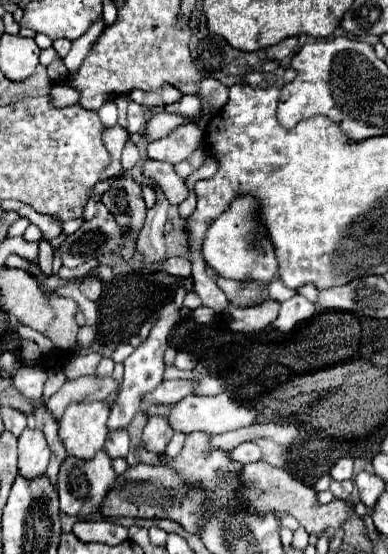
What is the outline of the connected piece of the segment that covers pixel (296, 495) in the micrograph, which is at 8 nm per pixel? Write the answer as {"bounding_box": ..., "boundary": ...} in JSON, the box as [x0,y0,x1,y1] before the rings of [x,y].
{"bounding_box":[242,462,348,538],"boundary":[[[256,462],[256,464],[244,464],[244,474],[242,474],[242,494],[244,502],[256,512],[272,510],[276,516],[280,514],[292,514],[308,534],[322,534],[328,532],[330,538],[340,530],[340,524],[346,520],[346,510],[348,506],[340,500],[334,500],[326,506],[316,504],[316,494],[310,486],[306,486],[302,480],[294,478],[290,472],[282,468],[274,468],[266,462]]]}

